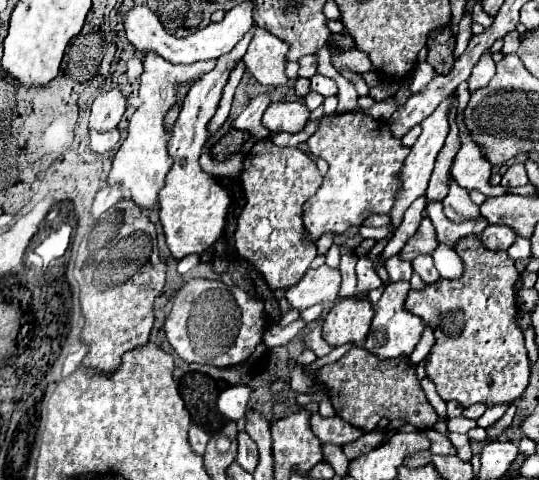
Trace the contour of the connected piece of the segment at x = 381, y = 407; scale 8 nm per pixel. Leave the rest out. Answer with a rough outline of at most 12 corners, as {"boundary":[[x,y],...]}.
{"boundary":[[353,347],[309,374],[339,418],[431,428],[439,416],[407,358]]}

